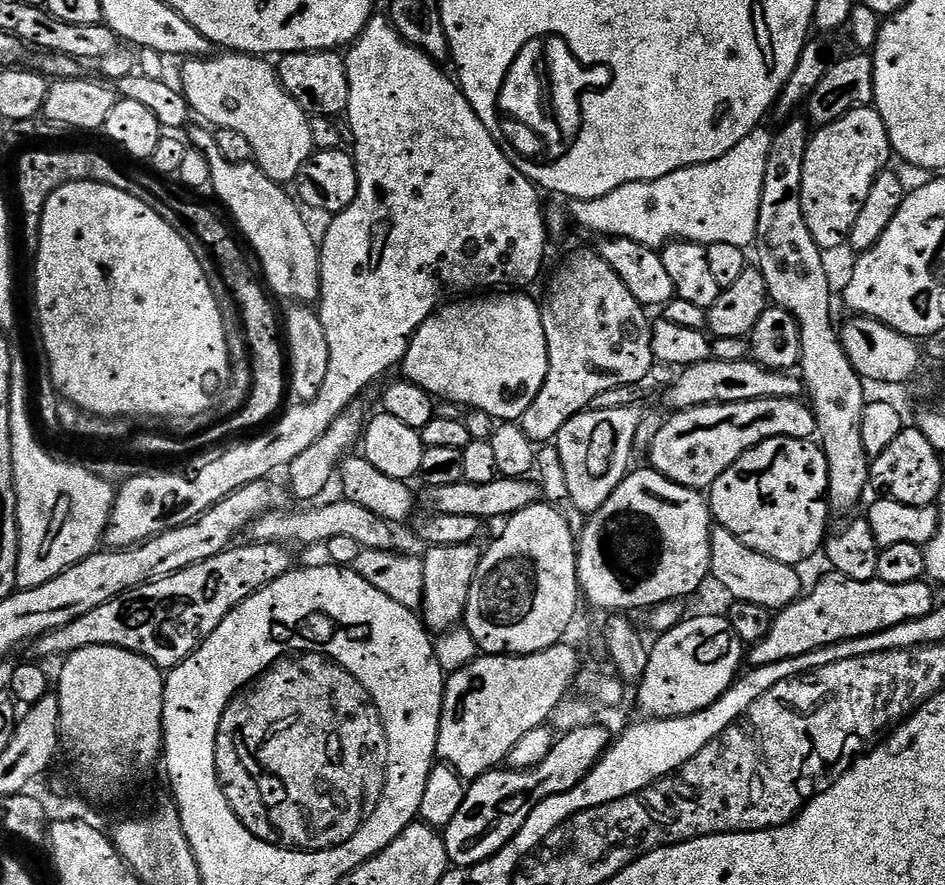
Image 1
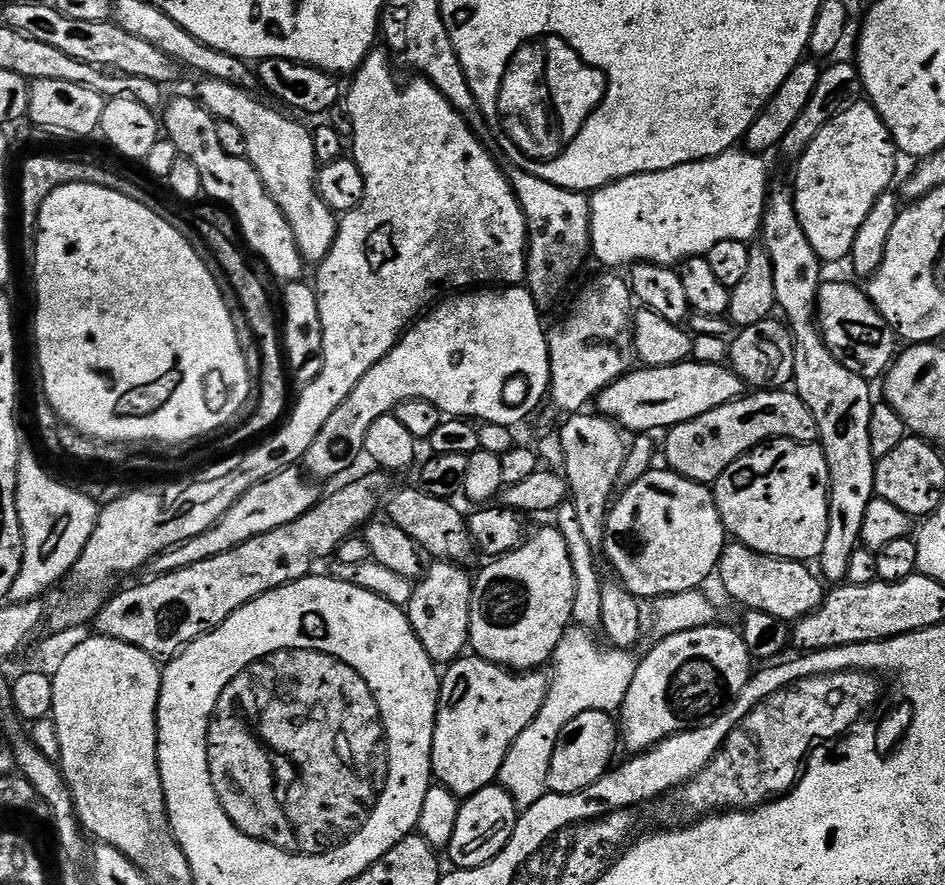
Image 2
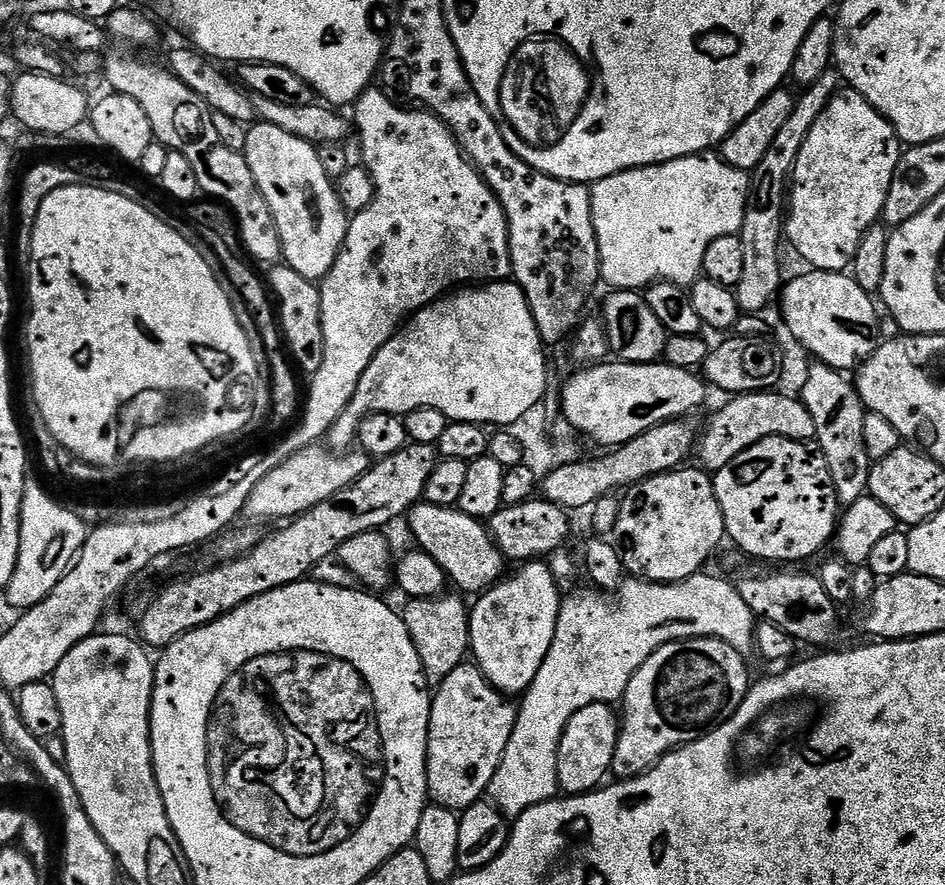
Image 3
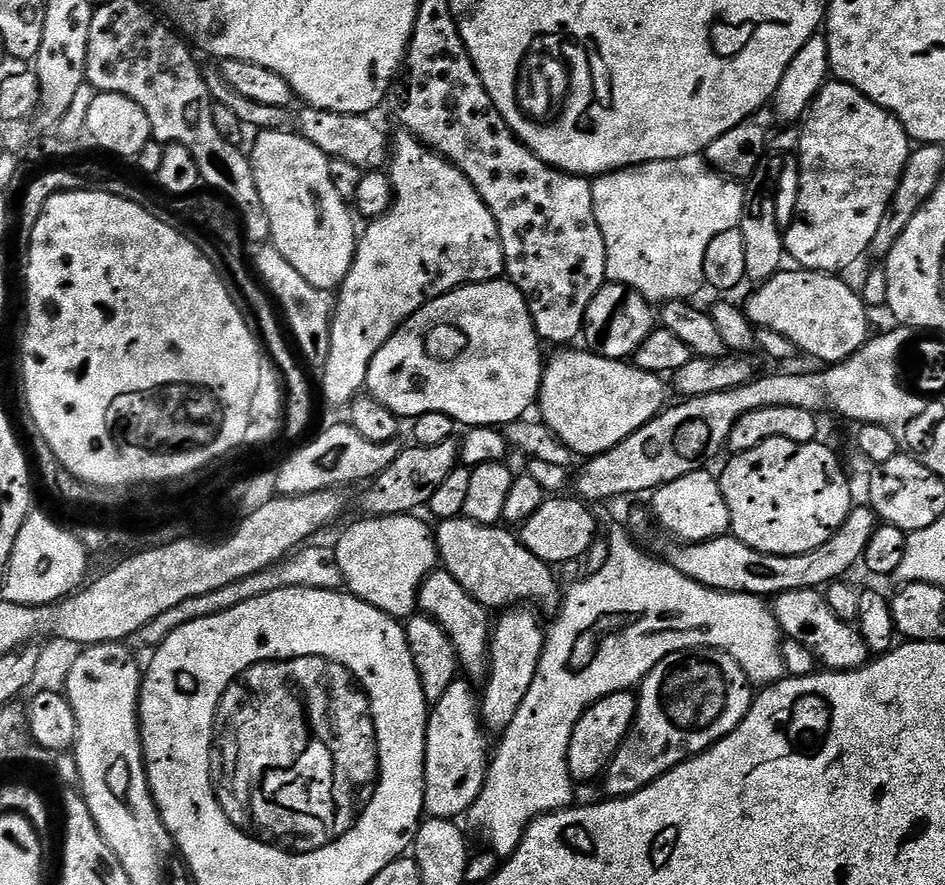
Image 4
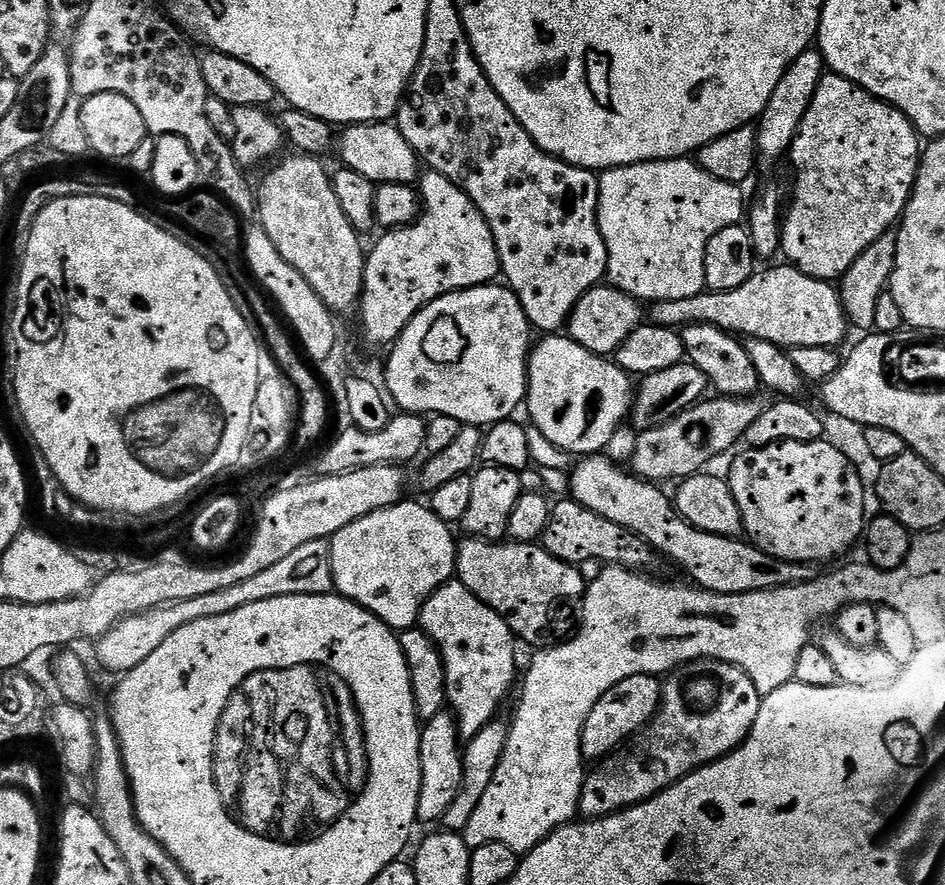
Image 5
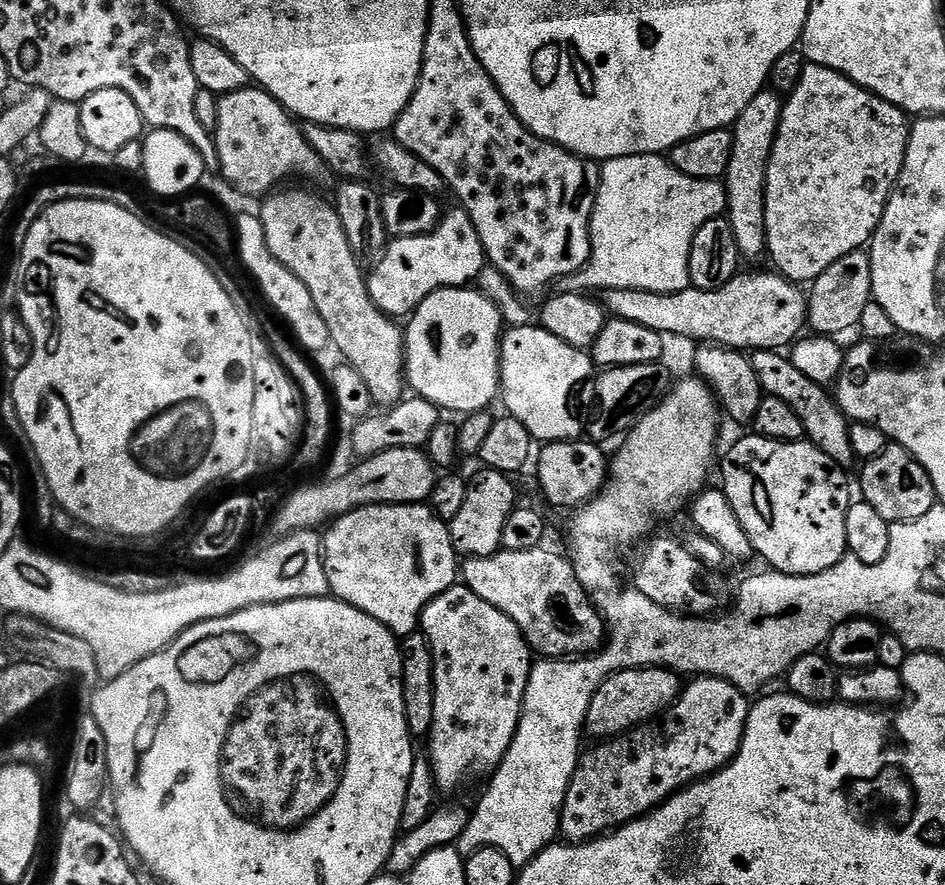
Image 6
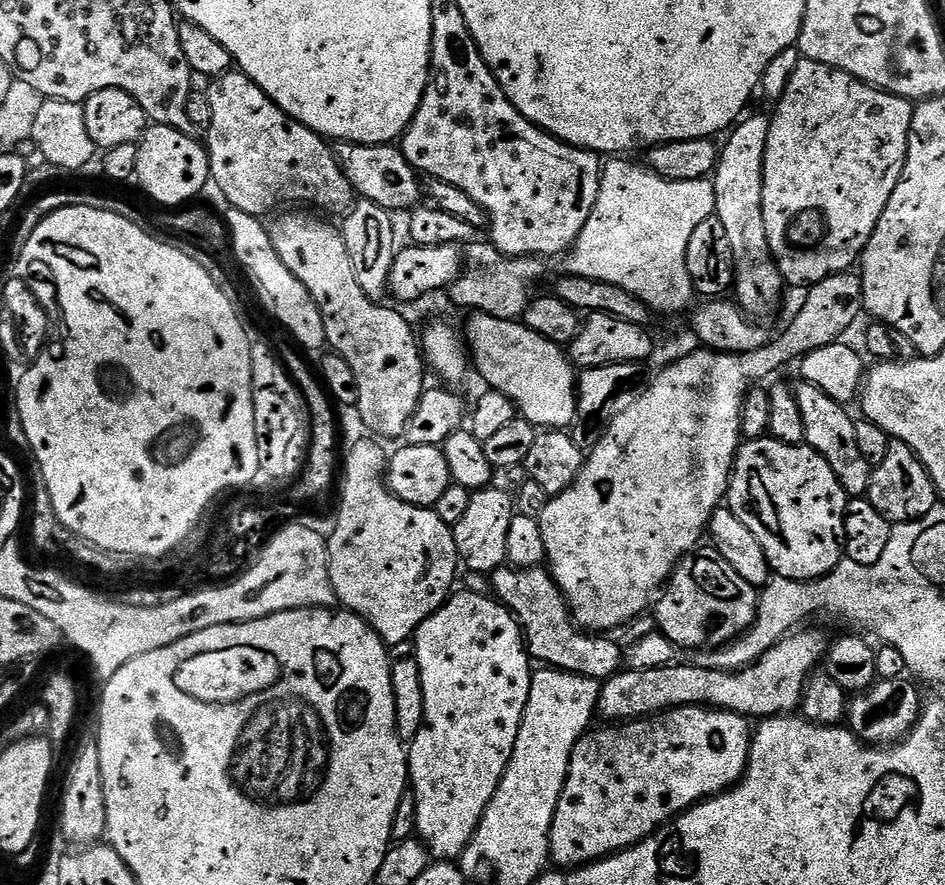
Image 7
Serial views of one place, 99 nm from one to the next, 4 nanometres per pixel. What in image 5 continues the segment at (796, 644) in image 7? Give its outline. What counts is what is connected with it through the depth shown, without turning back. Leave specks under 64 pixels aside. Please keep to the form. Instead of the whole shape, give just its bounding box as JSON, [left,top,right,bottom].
[580,676,661,762]

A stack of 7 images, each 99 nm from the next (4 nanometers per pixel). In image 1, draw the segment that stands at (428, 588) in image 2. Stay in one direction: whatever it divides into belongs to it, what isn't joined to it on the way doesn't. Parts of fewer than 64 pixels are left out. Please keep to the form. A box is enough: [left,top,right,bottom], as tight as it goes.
[422,544,482,634]

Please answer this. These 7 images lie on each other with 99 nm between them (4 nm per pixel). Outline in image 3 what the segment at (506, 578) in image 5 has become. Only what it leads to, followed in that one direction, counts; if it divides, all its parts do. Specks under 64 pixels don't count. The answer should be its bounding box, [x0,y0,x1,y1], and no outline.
[406,502,506,593]

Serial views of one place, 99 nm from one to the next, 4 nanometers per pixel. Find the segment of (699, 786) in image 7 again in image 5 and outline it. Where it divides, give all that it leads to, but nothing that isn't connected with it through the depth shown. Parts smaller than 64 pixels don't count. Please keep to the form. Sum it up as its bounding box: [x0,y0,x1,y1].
[580,660,762,820]

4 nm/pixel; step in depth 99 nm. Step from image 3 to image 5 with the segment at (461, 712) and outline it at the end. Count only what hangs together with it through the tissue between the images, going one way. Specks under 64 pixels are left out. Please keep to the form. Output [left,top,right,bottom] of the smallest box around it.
[417,710,462,825]

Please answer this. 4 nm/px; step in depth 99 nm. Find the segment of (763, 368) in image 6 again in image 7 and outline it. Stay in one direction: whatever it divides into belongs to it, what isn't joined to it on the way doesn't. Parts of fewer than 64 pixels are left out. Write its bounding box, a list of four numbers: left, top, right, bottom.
[795,382,873,498]

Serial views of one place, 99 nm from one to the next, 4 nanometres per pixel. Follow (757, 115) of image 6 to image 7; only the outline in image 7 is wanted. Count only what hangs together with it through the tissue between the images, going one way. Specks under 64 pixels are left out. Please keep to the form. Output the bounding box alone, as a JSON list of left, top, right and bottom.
[711,115,786,313]

